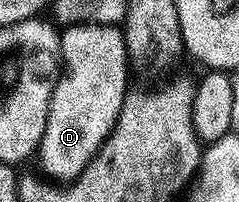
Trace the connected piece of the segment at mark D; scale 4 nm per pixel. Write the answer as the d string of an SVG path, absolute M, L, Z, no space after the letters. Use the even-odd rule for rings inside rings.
M69 25L60 33L62 72L50 99L46 131L38 150L39 172L57 182L75 181L104 145L122 111L128 85L128 52L123 28L114 25Z

